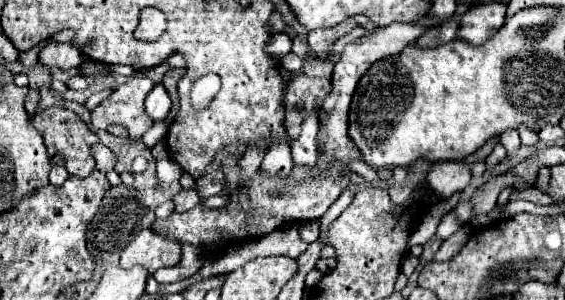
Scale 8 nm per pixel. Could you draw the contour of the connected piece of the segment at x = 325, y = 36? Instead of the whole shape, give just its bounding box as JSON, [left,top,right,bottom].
[309,18,357,60]

